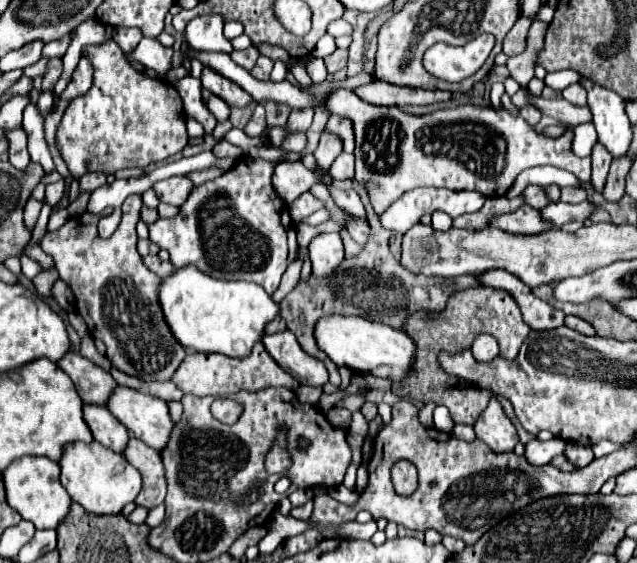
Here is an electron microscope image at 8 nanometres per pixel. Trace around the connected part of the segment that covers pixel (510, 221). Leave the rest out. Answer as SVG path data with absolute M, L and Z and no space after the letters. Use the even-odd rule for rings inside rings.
M521 205L515 213L507 213L503 217L495 217L491 220L492 227L501 229L509 233L541 233L545 229L549 229L549 225L545 225L545 221L541 221L541 211L533 209L531 205Z

